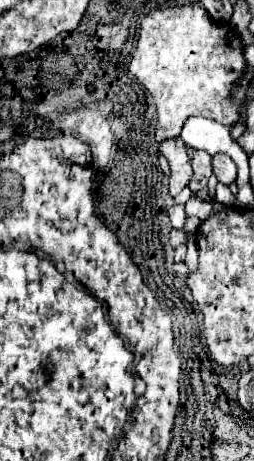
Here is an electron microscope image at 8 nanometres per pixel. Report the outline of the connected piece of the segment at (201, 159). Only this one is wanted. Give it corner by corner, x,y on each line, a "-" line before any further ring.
197,150
191,164
193,164
193,178
189,182
189,188
191,188
191,192
199,192
201,188
207,186
207,180
213,174
211,156
207,156
207,152
203,152
203,150

